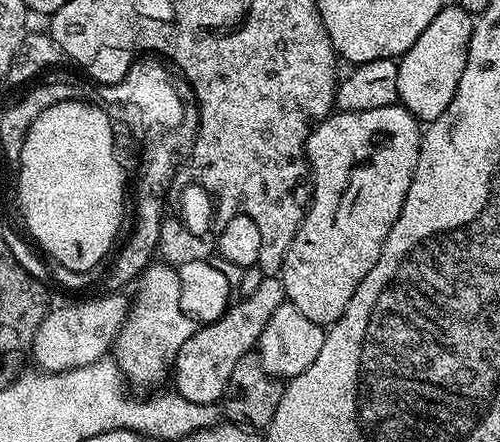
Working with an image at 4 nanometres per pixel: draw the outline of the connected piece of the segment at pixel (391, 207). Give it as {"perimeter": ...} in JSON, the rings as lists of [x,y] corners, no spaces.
{"perimeter":[[[399,103],[387,105],[386,107],[374,107],[374,111],[354,111],[353,113],[336,111],[312,128],[312,134],[310,134],[308,141],[304,145],[310,170],[311,185],[308,212],[305,213],[298,231],[286,251],[284,262],[278,274],[278,280],[284,288],[287,304],[298,307],[298,311],[302,311],[302,315],[306,315],[306,319],[314,319],[314,323],[331,327],[346,311],[346,303],[350,303],[350,299],[354,299],[354,291],[358,291],[358,283],[362,283],[362,279],[366,279],[366,271],[370,271],[370,267],[374,267],[374,263],[378,263],[378,255],[390,235],[392,224],[398,219],[398,215],[402,211],[406,191],[410,191],[410,183],[414,179],[414,171],[418,167],[421,136],[421,122],[417,121],[416,116],[409,109],[404,108]]]}

